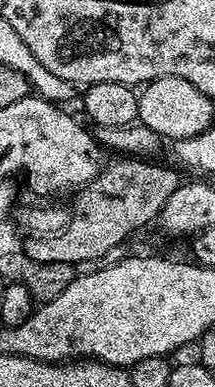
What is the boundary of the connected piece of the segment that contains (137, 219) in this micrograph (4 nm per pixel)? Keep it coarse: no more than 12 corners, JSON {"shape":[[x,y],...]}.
{"shape":[[118,157],[74,196],[66,227],[36,261],[96,261],[153,224],[184,182]]}

